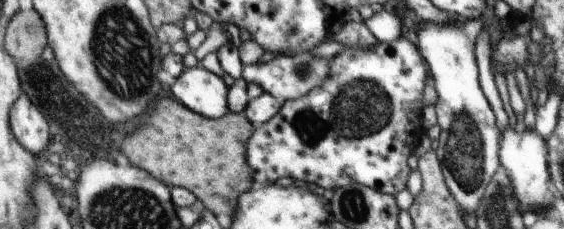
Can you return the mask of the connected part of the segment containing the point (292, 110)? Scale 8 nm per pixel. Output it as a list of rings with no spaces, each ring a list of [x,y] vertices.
[[[401,36],[393,42],[380,42],[373,48],[361,50],[361,48],[346,47],[341,54],[337,54],[330,59],[329,62],[329,78],[325,80],[325,84],[321,84],[319,88],[313,88],[311,92],[304,94],[297,100],[287,100],[282,103],[281,110],[277,112],[277,116],[273,116],[269,122],[261,124],[253,132],[253,136],[247,140],[247,164],[253,172],[253,189],[275,184],[279,178],[299,178],[301,182],[307,184],[317,184],[323,188],[334,190],[336,188],[347,187],[349,183],[361,184],[362,187],[375,188],[379,192],[385,192],[389,196],[399,194],[399,191],[406,188],[408,176],[412,171],[409,168],[409,154],[414,152],[413,148],[413,132],[417,138],[417,144],[421,142],[421,138],[427,135],[427,131],[423,128],[422,123],[422,107],[423,107],[423,89],[427,80],[427,65],[421,56],[419,49],[413,45],[405,37]]]

